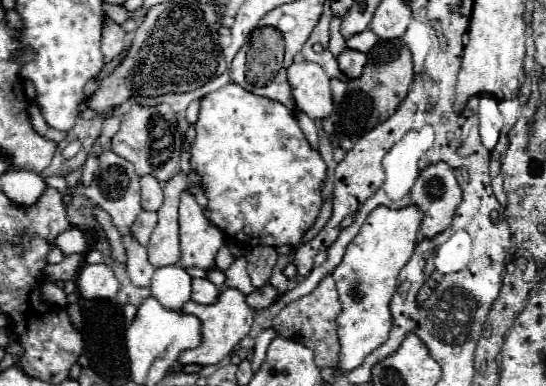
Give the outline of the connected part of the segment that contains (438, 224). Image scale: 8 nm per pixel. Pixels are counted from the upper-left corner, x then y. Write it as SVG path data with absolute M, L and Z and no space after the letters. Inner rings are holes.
M444 161L428 165L412 187L412 201L424 211L420 231L432 239L450 227L454 211L462 203L462 189L452 167Z

